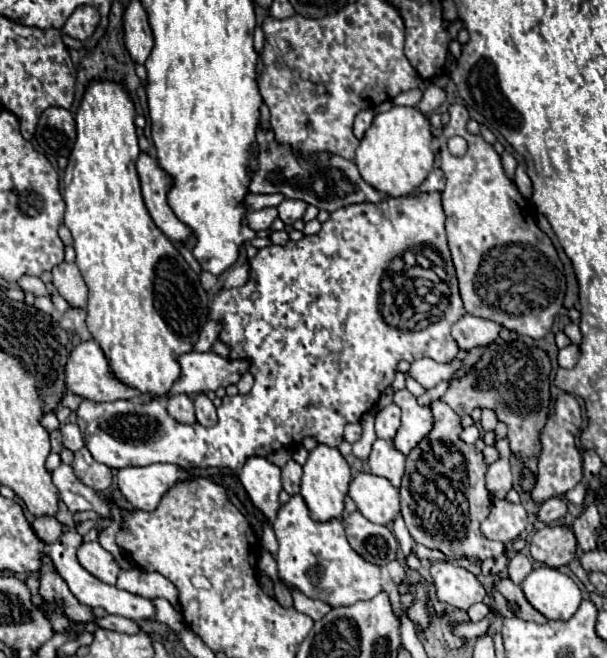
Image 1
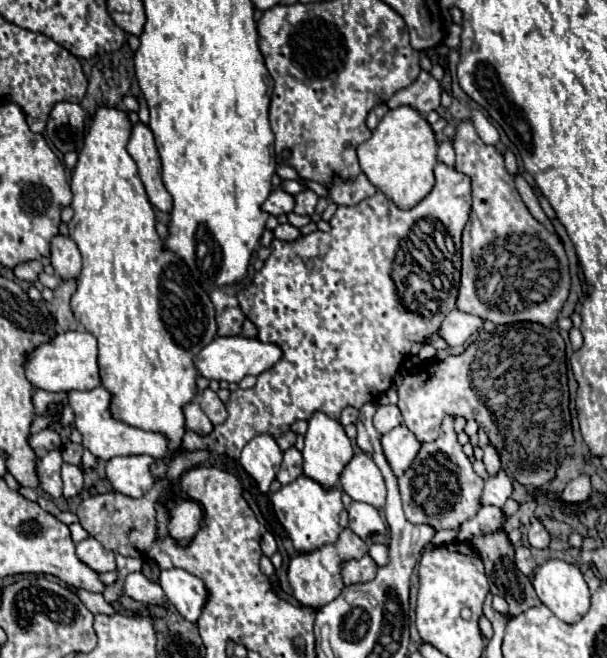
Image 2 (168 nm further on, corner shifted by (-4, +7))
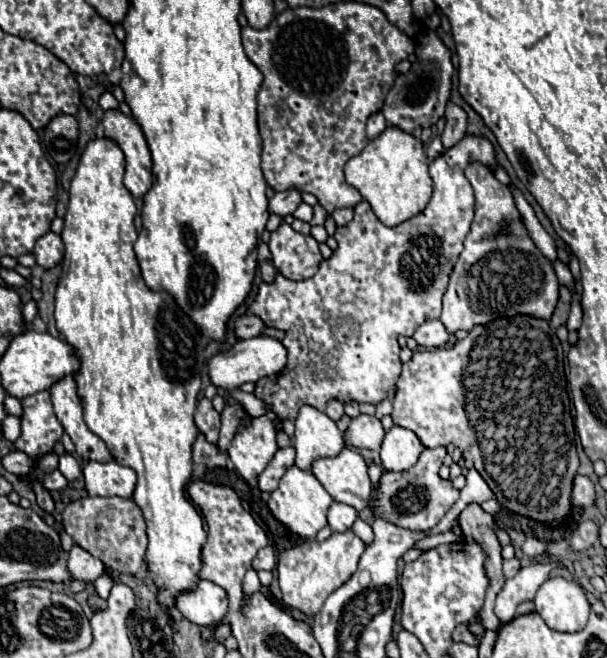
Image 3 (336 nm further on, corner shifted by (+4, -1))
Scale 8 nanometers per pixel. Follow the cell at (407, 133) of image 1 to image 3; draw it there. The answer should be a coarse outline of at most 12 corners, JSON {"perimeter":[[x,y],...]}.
{"perimeter":[[388,126],[346,182],[398,226],[432,196],[418,138]]}

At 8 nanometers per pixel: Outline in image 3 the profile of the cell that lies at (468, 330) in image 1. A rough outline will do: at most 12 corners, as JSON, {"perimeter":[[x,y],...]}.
{"perimeter":[[428,320],[412,338],[418,346],[446,346],[448,332],[440,320]]}

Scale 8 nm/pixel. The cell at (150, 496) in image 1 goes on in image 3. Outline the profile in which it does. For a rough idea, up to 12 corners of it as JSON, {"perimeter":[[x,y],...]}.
{"perimeter":[[90,460],[90,496],[130,498],[136,472],[118,462]]}

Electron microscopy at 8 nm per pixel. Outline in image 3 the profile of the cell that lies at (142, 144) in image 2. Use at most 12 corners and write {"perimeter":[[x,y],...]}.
{"perimeter":[[120,110],[102,116],[104,136],[124,152],[124,186],[142,198],[152,160],[142,130]]}

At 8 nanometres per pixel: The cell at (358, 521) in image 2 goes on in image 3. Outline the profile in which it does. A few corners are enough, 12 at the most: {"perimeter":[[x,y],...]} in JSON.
{"perimeter":[[342,502],[328,508],[332,532],[348,532],[358,512]]}

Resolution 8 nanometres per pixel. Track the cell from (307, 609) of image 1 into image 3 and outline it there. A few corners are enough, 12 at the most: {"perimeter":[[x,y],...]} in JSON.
{"perimeter":[[354,532],[278,556],[284,604],[308,616],[356,572]]}

